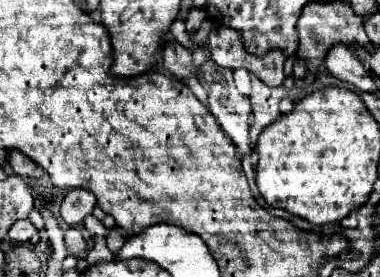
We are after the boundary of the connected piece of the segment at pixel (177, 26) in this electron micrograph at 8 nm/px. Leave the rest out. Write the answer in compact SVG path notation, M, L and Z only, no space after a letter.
M174 21L172 23L172 37L182 45L182 47L186 47L186 49L190 49L190 51L194 51L198 45L188 37L188 33L186 33L186 29L184 29L184 21Z

